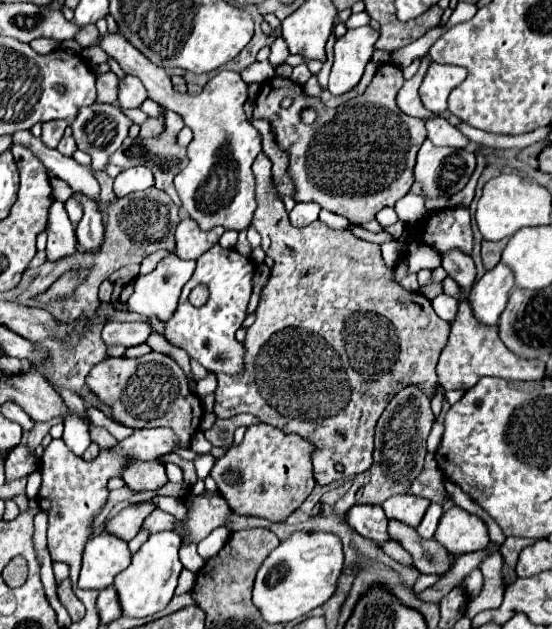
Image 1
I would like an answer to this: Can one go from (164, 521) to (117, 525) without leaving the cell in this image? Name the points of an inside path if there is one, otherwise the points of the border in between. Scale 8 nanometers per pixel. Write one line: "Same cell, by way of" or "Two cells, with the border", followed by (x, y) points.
Two cells, with the border (142, 530), (141, 527), (144, 523), (144, 520), (148, 517), (148, 514), (152, 512), (152, 510), (155, 507)

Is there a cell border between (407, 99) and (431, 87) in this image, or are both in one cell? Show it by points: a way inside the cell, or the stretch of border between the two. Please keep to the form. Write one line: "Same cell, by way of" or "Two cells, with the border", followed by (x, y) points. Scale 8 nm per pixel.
Two cells, with the border (433, 61), (430, 68), (428, 68), (428, 73), (425, 75), (424, 81), (422, 82), (419, 91), (420, 98), (422, 99), (424, 106), (435, 115)

